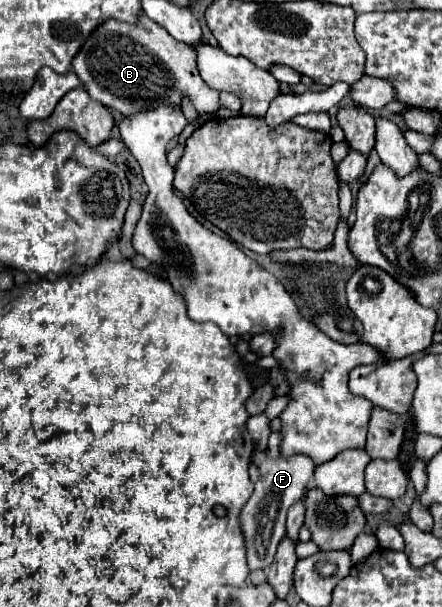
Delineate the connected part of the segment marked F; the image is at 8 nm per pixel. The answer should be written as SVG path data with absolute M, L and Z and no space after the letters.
M256 451L252 455L252 463L260 469L260 479L254 485L254 493L250 495L248 503L240 511L240 527L244 533L246 557L250 569L266 569L274 561L274 551L280 539L286 535L286 513L292 503L296 503L312 477L314 463L310 463L304 455L294 455L294 459L272 459L266 453Z

